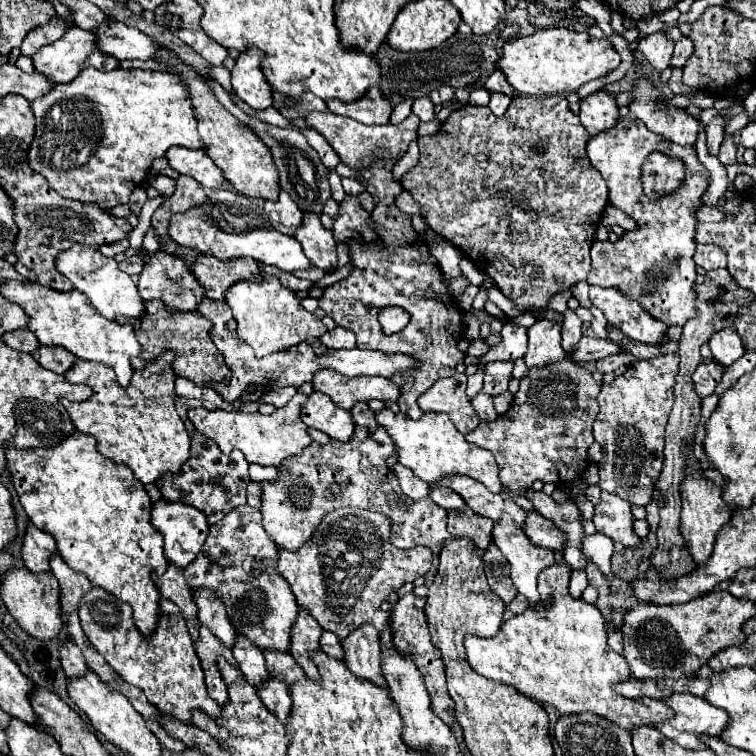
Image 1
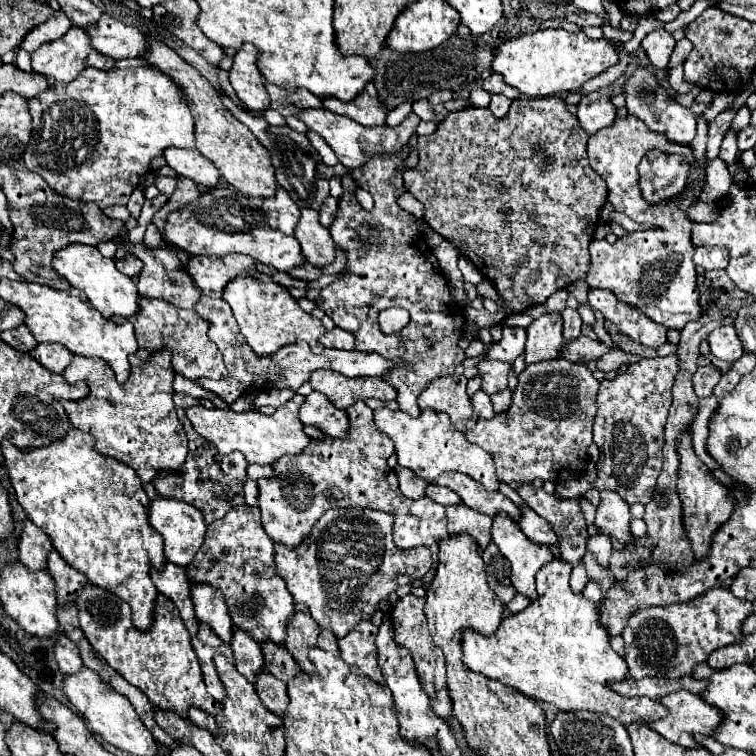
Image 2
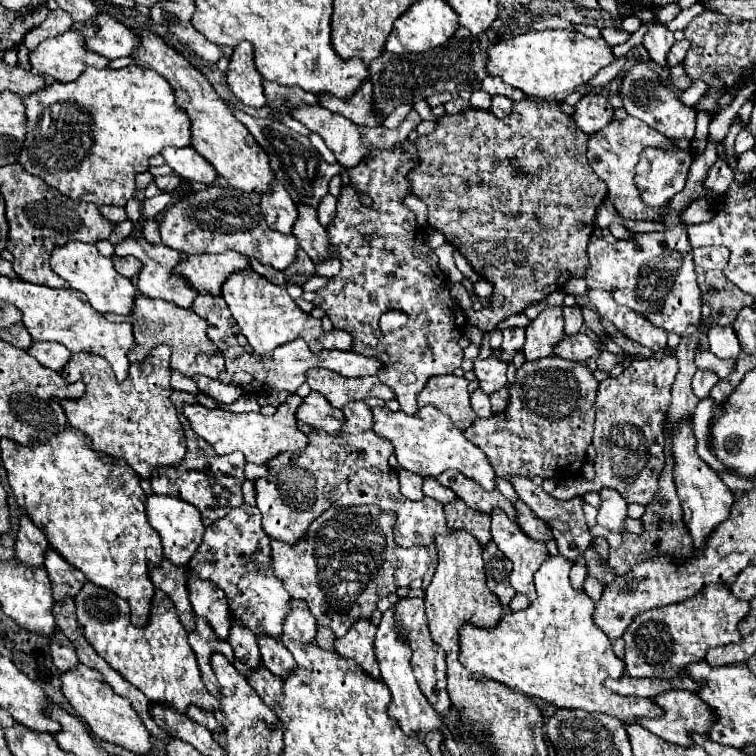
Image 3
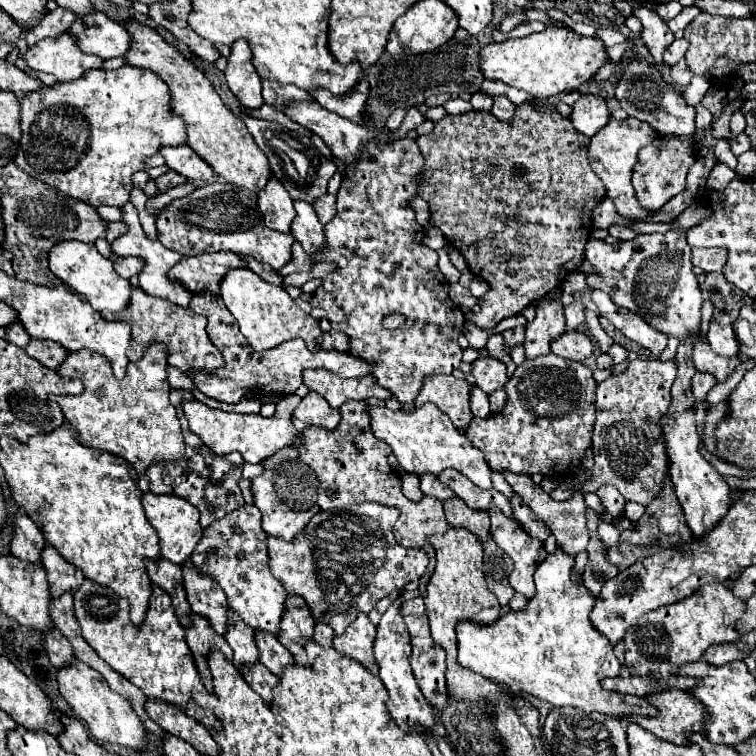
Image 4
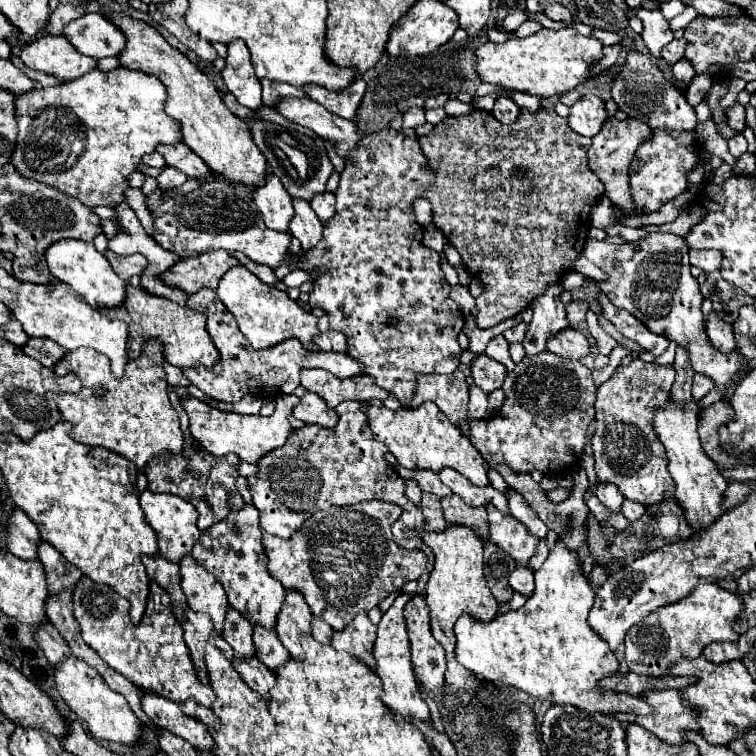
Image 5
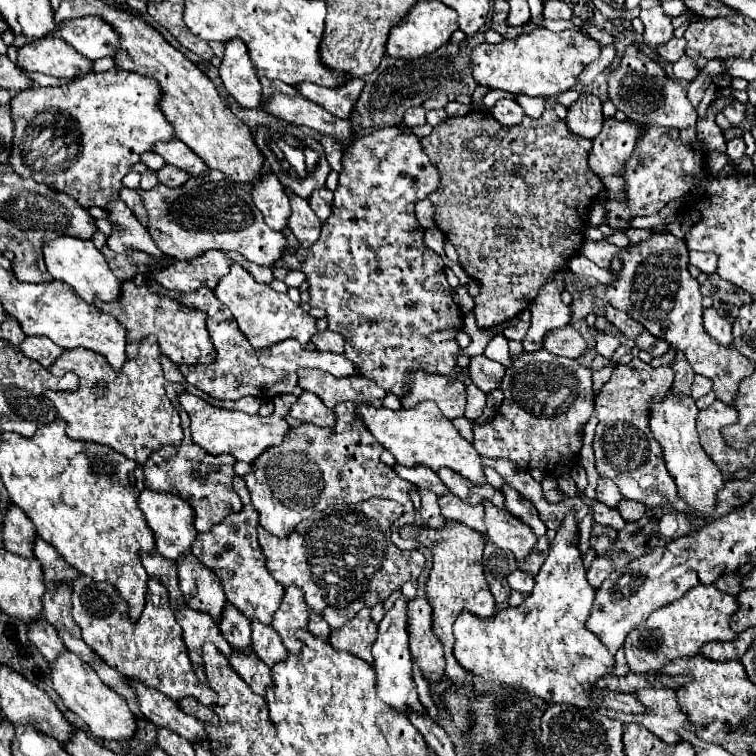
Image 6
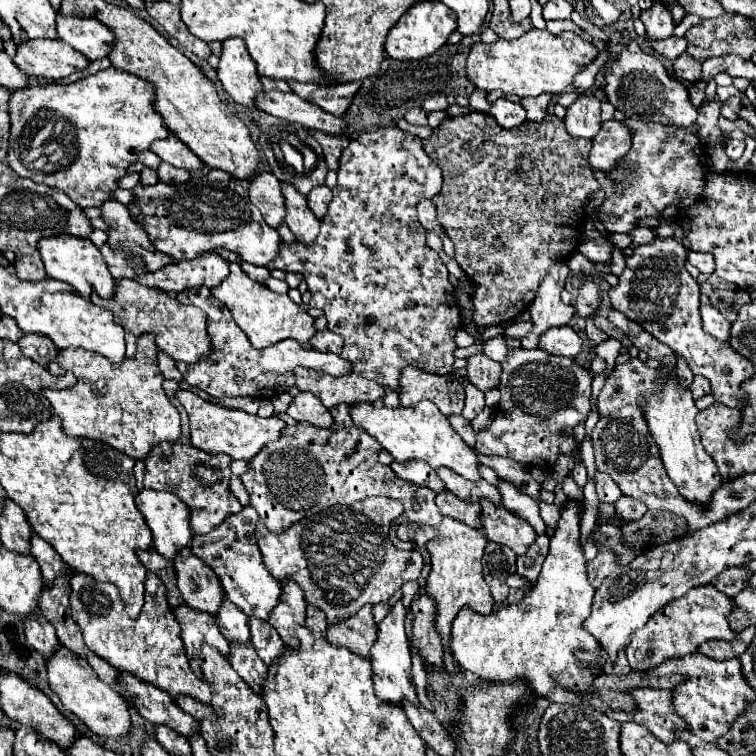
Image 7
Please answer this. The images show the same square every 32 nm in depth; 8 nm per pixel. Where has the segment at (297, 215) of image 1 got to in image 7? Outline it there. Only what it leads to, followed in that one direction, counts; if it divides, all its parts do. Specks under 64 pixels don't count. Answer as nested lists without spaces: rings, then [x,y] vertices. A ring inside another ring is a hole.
[[[258,174],[250,182],[250,200],[262,212],[268,226],[278,228],[286,218],[286,198],[282,198],[282,184],[274,174]]]

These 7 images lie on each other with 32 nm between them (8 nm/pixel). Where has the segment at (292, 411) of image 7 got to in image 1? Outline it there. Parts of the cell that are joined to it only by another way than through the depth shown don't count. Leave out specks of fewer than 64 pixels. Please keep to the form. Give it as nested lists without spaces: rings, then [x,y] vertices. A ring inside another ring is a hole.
[[[312,392],[308,396],[302,408],[302,420],[306,426],[318,428],[338,442],[350,442],[354,434],[354,418],[350,418],[350,412],[334,406],[322,392]]]

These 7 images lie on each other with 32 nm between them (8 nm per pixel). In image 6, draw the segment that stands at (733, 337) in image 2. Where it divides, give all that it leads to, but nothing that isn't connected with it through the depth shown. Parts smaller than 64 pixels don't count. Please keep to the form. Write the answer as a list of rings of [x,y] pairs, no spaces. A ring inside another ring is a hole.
[[[704,310],[704,330],[724,348],[732,346],[732,324],[726,322],[716,310]]]

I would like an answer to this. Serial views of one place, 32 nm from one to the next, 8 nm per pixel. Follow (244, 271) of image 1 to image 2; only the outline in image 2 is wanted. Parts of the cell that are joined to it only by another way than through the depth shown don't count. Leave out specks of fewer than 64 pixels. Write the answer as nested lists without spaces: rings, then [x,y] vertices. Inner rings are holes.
[[[230,254],[224,258],[192,256],[186,270],[194,278],[196,286],[202,288],[202,294],[208,296],[212,296],[212,292],[222,294],[226,282],[230,282],[230,278],[238,278],[238,274],[256,274],[254,258],[242,254]]]

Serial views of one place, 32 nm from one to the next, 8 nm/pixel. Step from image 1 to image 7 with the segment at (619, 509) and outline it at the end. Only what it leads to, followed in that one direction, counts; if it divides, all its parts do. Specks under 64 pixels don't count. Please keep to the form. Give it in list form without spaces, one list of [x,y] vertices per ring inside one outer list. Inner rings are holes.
[[[598,474],[596,476],[596,492],[598,492],[600,502],[606,502],[606,504],[616,504],[618,498],[622,496],[622,492],[618,490],[618,486],[606,474]]]

